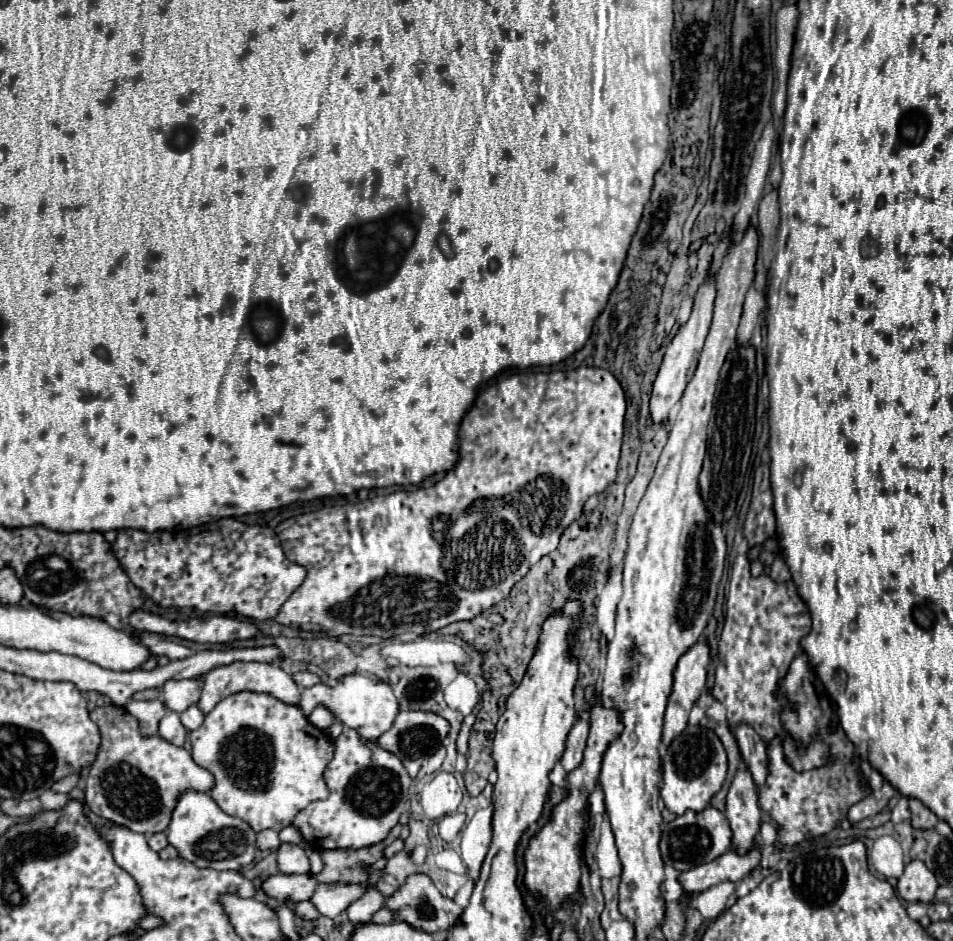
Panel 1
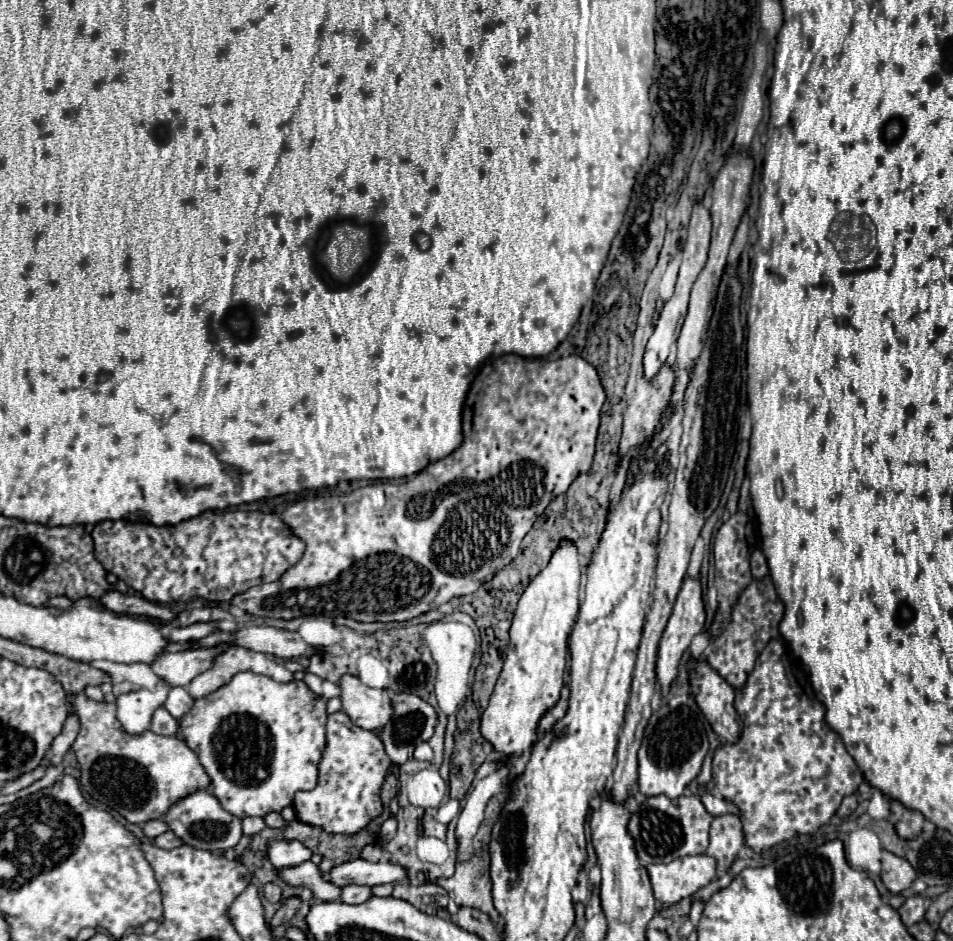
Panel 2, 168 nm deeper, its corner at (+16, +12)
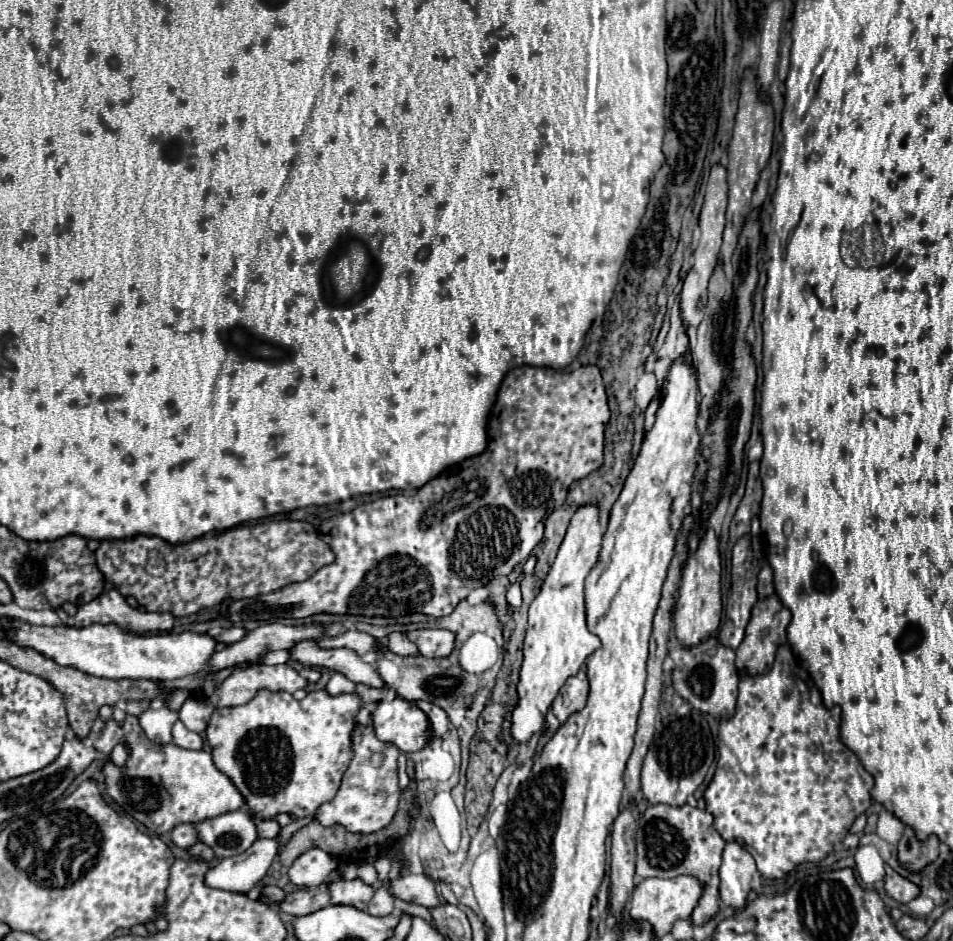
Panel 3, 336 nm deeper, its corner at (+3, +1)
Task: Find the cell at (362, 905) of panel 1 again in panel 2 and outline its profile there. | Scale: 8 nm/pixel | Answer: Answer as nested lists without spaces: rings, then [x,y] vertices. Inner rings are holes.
[[[344,886],[340,898],[346,904],[362,904],[362,902],[372,898],[372,888],[368,888],[368,886]]]

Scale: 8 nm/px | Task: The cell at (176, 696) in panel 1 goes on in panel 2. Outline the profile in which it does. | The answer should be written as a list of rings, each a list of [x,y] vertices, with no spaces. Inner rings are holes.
[[[218,644],[212,648],[192,648],[184,652],[164,652],[154,664],[152,670],[166,680],[170,686],[188,686],[192,678],[206,672],[216,656],[226,652],[232,644]]]

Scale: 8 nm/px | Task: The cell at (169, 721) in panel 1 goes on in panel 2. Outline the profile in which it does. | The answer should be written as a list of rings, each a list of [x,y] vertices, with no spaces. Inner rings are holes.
[[[158,708],[154,712],[152,718],[152,732],[160,734],[160,736],[176,736],[178,732],[178,720],[174,716],[170,716],[170,712],[166,708]]]

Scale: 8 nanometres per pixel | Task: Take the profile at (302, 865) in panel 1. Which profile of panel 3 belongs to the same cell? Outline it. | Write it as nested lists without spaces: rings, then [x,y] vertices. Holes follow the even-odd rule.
[[[313,847],[299,855],[295,863],[289,867],[289,879],[299,887],[313,887],[321,885],[325,877],[337,867],[337,859],[329,853]]]

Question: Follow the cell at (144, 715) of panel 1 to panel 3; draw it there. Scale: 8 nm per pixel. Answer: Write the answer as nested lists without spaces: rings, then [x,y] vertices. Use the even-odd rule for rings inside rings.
[[[167,705],[161,709],[145,709],[139,715],[141,729],[155,743],[171,743],[171,727],[177,721],[177,711],[171,711]]]

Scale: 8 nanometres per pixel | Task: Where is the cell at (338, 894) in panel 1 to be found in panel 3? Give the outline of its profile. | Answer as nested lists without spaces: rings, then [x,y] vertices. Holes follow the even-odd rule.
[[[399,875],[397,879],[387,883],[389,893],[393,897],[399,897],[403,901],[411,901],[423,907],[437,907],[445,903],[439,889],[433,885],[433,881],[425,875]]]

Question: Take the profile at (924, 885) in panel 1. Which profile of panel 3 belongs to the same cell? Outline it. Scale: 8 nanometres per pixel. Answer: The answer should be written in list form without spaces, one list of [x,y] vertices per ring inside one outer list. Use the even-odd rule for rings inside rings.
[[[889,865],[885,867],[885,871],[887,871],[887,877],[885,877],[885,889],[887,889],[887,893],[895,899],[895,901],[899,901],[899,903],[909,903],[911,899],[915,899],[917,895],[919,895],[919,887],[915,885],[915,883],[911,883],[909,879],[905,879],[905,877],[901,877],[897,871],[893,871]]]

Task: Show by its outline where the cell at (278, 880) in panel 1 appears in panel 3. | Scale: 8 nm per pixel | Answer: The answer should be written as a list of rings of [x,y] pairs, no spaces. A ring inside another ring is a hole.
[[[355,879],[355,881],[331,881],[329,883],[329,895],[331,895],[331,903],[333,905],[349,905],[355,909],[365,909],[367,903],[373,897],[373,887],[365,885],[363,881]]]

